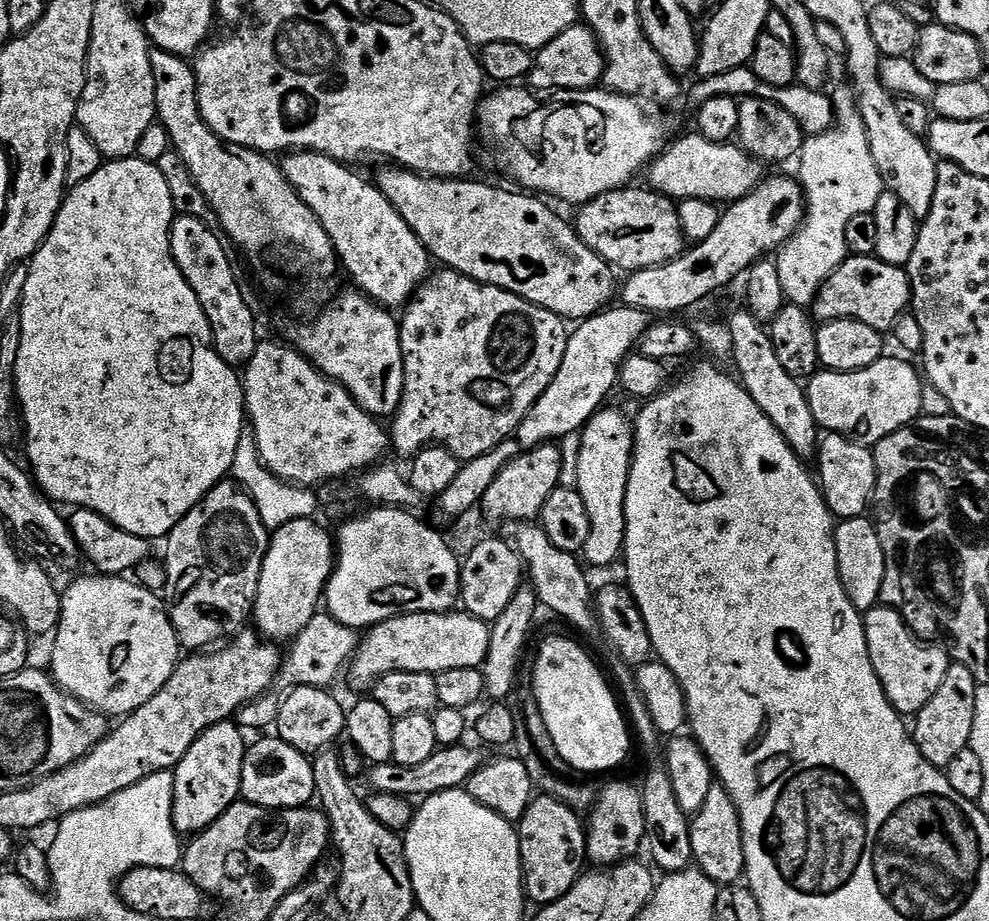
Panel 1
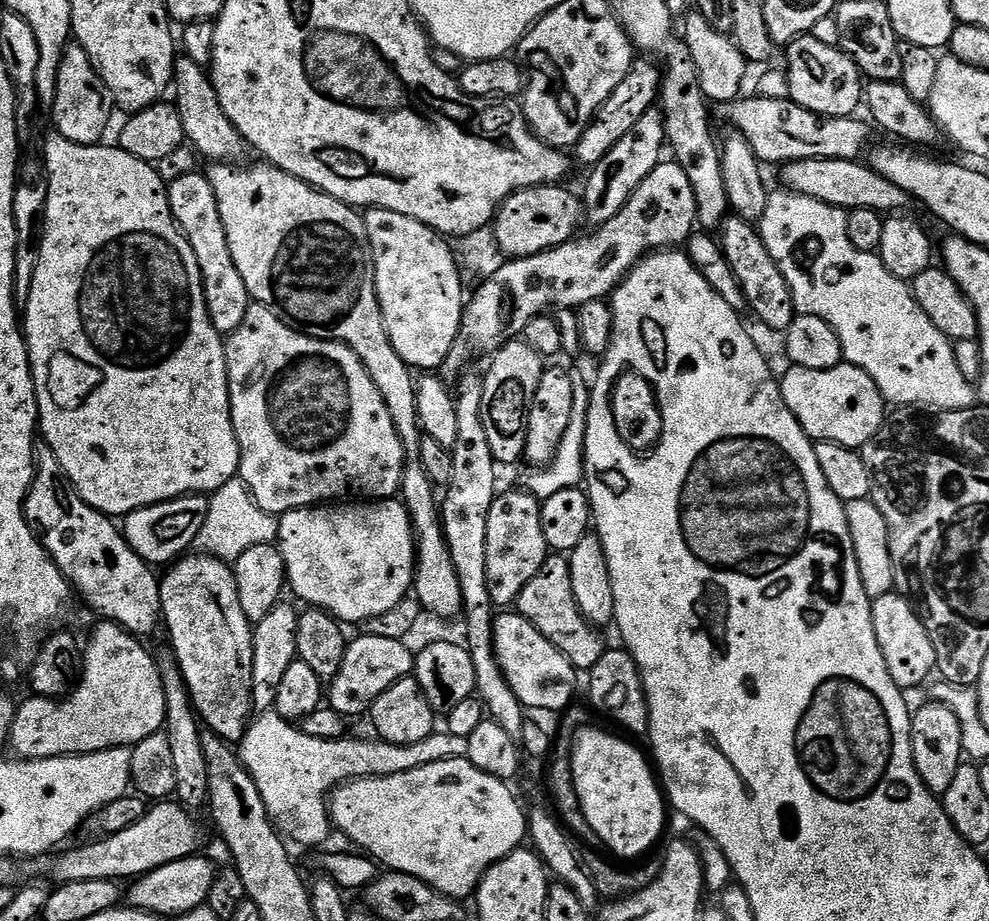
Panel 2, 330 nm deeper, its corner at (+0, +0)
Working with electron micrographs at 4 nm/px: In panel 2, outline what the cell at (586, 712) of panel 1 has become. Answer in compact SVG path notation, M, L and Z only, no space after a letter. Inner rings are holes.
M600 728L582 729L570 744L572 773L582 814L586 814L586 822L598 834L601 845L624 860L636 860L659 842L666 800L649 757L644 757L631 739L620 736L611 736Z

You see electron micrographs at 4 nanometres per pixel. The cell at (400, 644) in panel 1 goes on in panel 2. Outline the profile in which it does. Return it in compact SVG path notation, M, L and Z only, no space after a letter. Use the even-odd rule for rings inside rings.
M504 610L497 615L496 623L492 625L492 639L502 674L506 682L510 682L510 690L514 690L525 709L541 708L544 712L560 712L575 698L578 670L566 658L566 654L562 654L562 650L554 647L528 619L520 615L519 611Z

